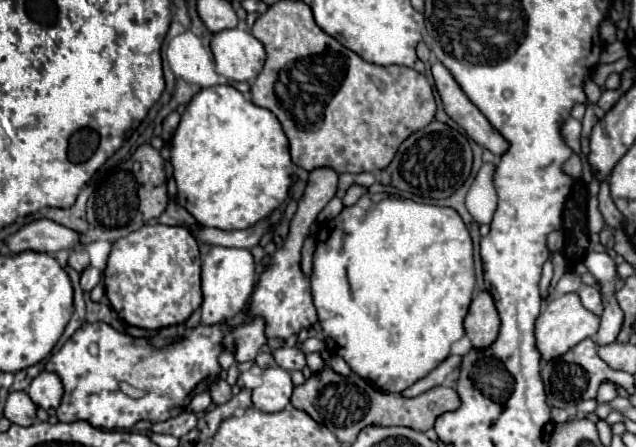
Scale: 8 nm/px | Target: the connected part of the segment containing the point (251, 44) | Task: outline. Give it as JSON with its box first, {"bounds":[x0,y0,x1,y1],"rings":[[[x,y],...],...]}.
{"bounds":[210,29,264,81],"rings":[[[226,29],[210,43],[216,71],[230,81],[254,81],[264,67],[264,45],[248,31]]]}

